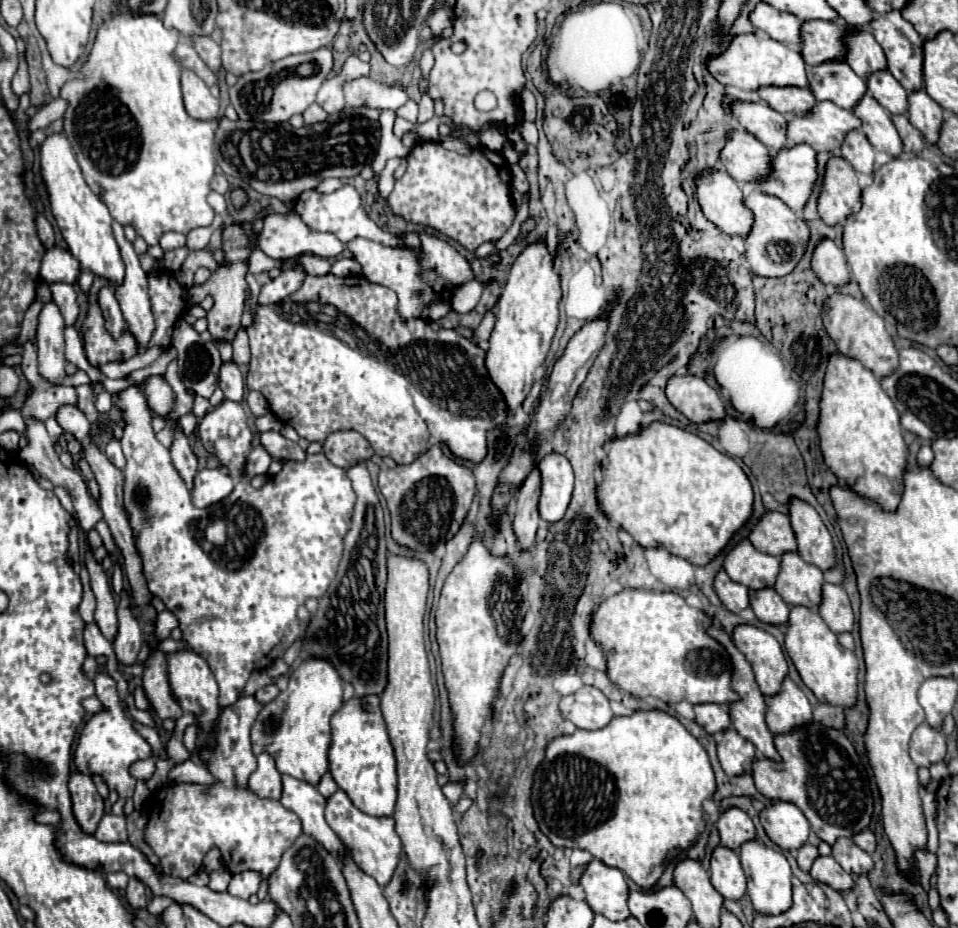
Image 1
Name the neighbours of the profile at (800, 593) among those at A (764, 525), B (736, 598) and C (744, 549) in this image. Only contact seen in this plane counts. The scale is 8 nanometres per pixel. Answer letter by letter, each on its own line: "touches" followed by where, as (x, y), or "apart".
A: touches (788, 551)
B: apart
C: touches (778, 571)

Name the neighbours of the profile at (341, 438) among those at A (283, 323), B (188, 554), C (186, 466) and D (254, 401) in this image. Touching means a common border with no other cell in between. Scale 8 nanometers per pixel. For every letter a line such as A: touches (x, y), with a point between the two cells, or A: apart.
A: touches (354, 431)
B: touches (332, 463)
C: apart
D: apart

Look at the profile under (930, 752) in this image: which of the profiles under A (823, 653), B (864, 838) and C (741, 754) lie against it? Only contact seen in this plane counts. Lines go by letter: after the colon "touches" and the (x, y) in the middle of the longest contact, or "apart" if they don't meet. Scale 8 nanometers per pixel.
A: apart
B: apart
C: apart

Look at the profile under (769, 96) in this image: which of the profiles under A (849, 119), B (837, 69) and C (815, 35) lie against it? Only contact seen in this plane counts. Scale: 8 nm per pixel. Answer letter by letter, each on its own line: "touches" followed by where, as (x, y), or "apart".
A: touches (802, 112)
B: touches (811, 93)
C: apart

